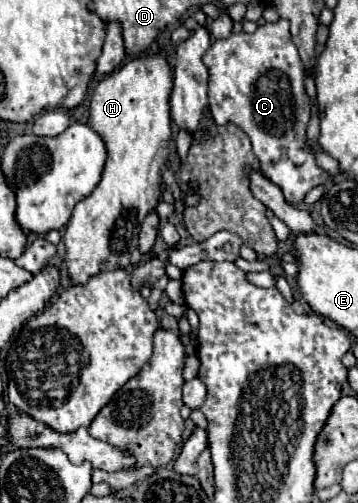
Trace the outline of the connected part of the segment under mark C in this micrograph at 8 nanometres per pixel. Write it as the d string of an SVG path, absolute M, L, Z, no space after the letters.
M279 18L273 24L259 26L253 34L239 32L223 40L215 40L205 52L203 62L209 68L209 108L215 124L237 124L251 138L253 152L261 162L263 174L283 190L289 204L301 204L305 194L311 188L325 184L329 174L319 168L315 152L307 146L305 130L311 118L311 102L305 94L305 70L301 58L297 46L291 42L289 20Z

